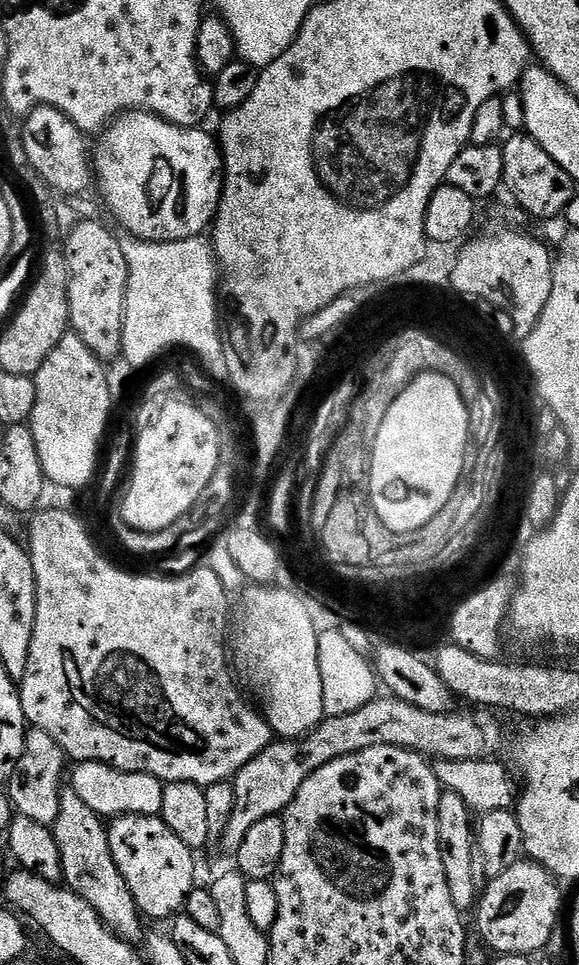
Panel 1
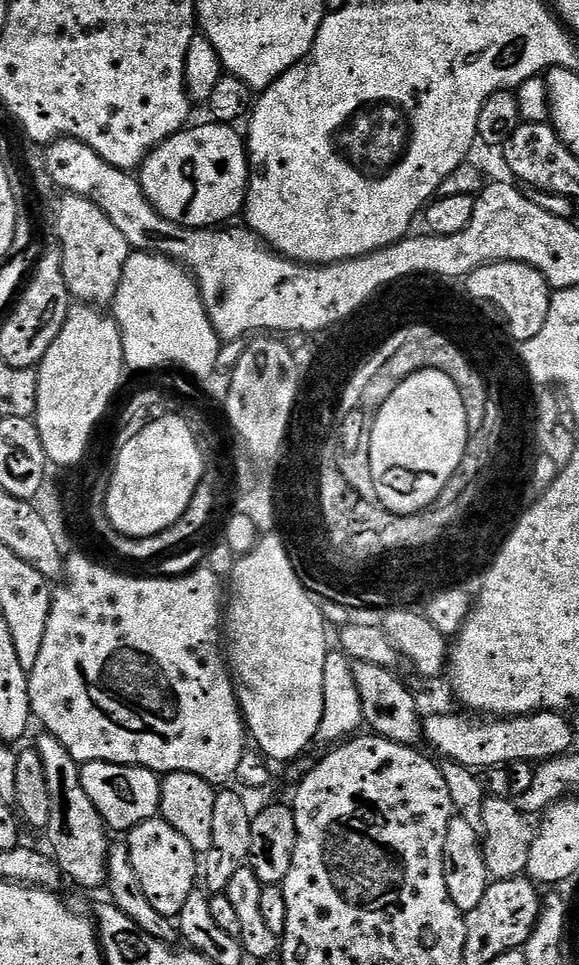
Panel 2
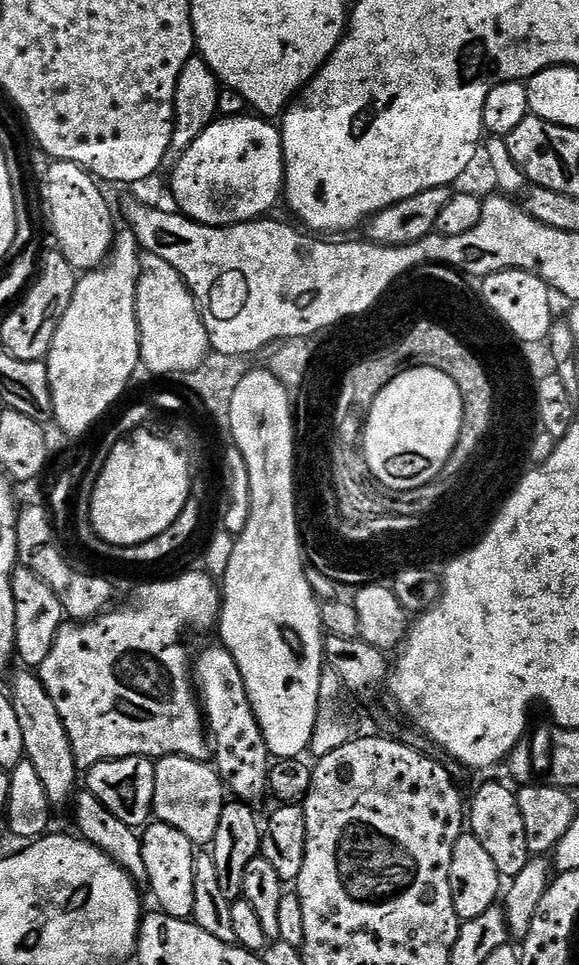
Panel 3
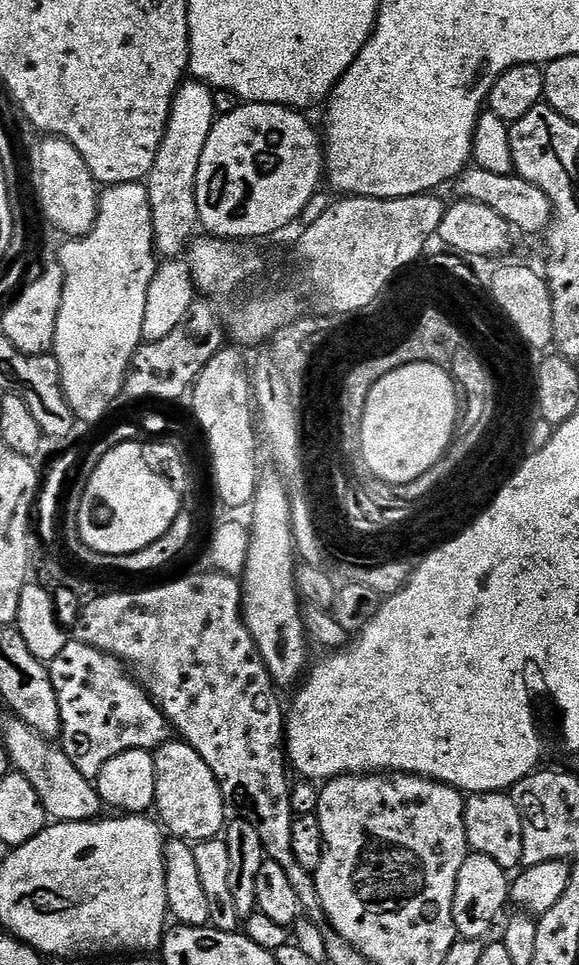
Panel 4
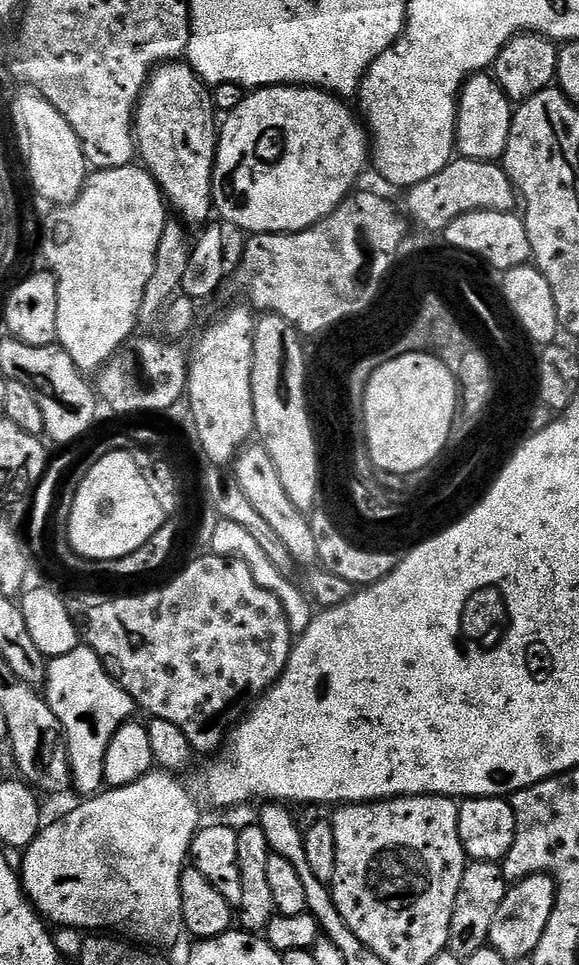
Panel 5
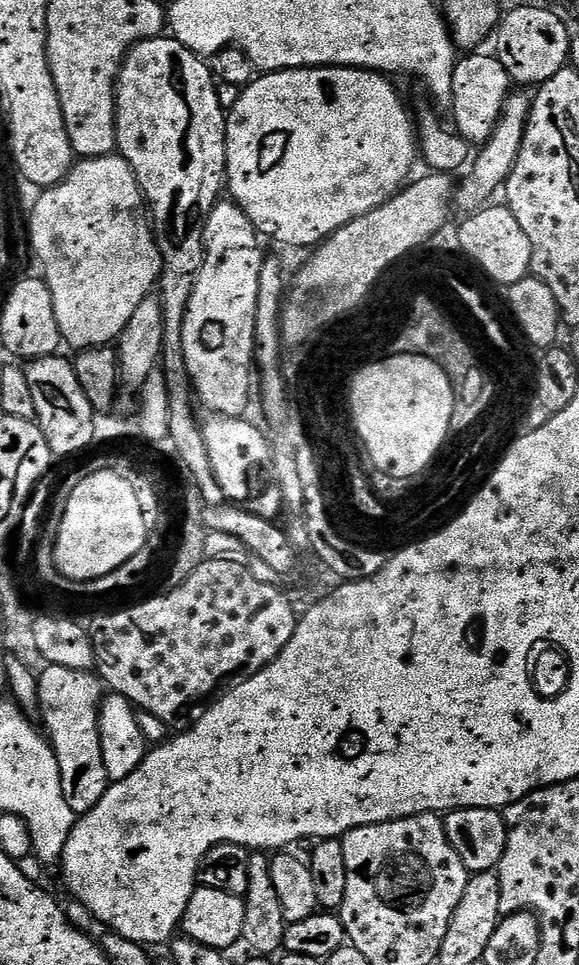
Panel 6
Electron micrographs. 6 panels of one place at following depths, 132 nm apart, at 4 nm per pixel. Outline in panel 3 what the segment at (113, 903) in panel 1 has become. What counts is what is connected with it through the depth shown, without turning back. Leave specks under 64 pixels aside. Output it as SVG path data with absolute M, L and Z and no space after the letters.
M32 670L19 671L11 673L13 676L10 697L14 712L18 716L19 727L22 729L25 757L32 763L34 770L38 770L38 778L42 778L42 786L46 786L46 798L52 803L53 809L60 810L64 807L67 809L77 791L78 769L70 746L70 738L66 734L66 726L62 726L58 706L54 706L54 698L46 694L46 686L39 675Z

